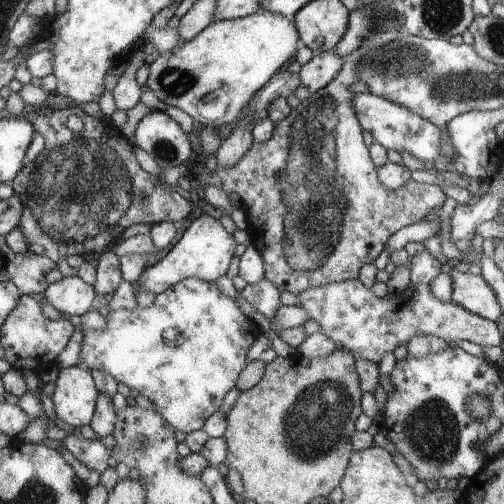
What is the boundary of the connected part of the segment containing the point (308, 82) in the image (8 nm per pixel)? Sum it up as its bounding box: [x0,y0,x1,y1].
[299,52,344,94]

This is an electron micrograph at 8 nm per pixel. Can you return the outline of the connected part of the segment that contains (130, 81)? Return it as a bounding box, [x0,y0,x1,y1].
[111,50,145,110]

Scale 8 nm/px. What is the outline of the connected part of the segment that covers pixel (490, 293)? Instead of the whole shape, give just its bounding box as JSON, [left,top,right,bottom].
[449,269,503,324]

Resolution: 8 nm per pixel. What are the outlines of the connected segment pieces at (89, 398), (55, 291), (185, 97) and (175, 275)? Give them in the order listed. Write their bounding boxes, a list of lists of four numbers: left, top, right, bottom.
[[51,368,98,429],[41,276,96,317],[146,11,305,127],[138,215,236,295]]

